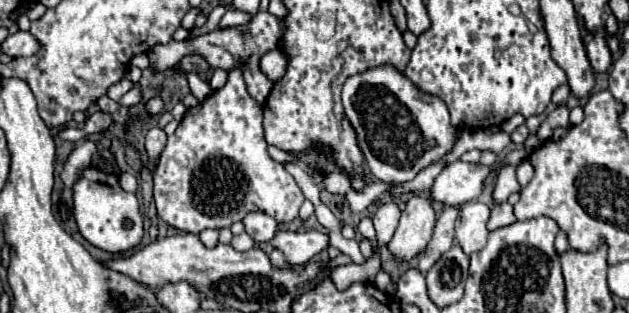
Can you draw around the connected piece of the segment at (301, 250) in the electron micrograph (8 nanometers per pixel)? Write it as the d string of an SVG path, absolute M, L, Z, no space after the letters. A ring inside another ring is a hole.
M281 230L271 242L273 248L279 248L291 266L303 266L325 248L329 248L329 234L309 230L309 232L287 232Z

